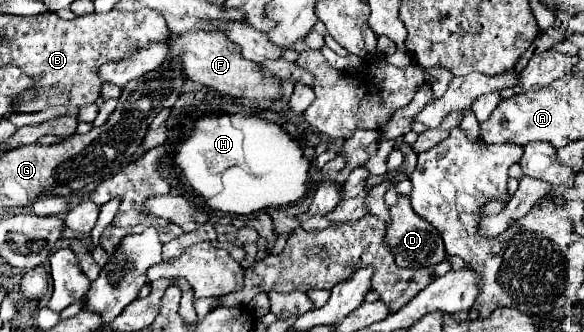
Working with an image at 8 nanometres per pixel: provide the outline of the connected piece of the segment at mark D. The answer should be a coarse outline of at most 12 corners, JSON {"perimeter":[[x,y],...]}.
{"perimeter":[[407,196],[389,210],[385,234],[399,268],[445,260],[441,234]]}

